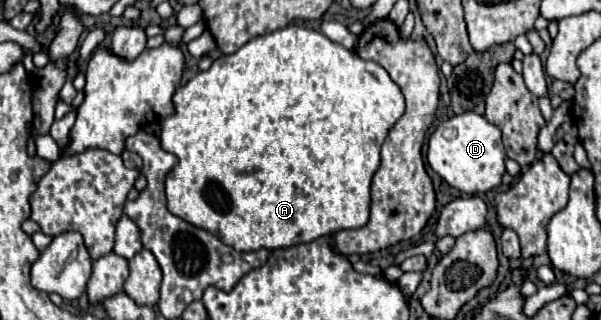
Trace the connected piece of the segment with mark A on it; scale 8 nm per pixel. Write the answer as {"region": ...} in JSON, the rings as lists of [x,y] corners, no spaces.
{"region":[[[287,26],[275,30],[271,34],[257,36],[241,46],[235,54],[219,56],[207,72],[199,72],[185,86],[177,88],[173,96],[175,114],[167,116],[161,122],[161,146],[177,156],[175,168],[167,174],[165,190],[167,190],[167,208],[183,218],[185,222],[203,228],[215,234],[221,242],[233,246],[239,252],[251,252],[259,248],[275,250],[289,248],[295,244],[311,242],[327,234],[335,234],[345,228],[361,228],[369,220],[371,208],[371,178],[379,168],[379,150],[395,126],[395,122],[405,112],[405,100],[397,88],[397,84],[389,78],[389,74],[375,62],[361,60],[353,50],[347,50],[335,42],[331,42],[320,30],[304,26]]]}

